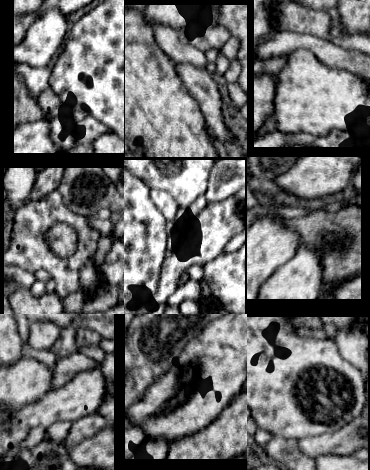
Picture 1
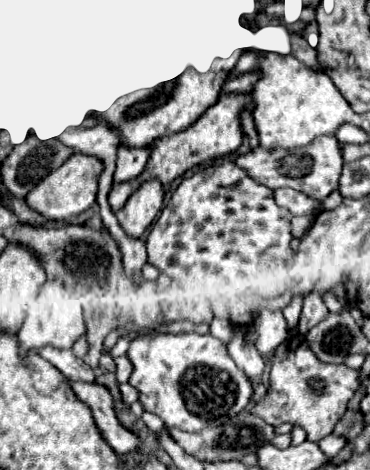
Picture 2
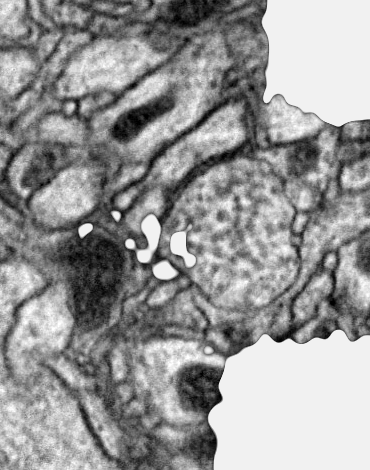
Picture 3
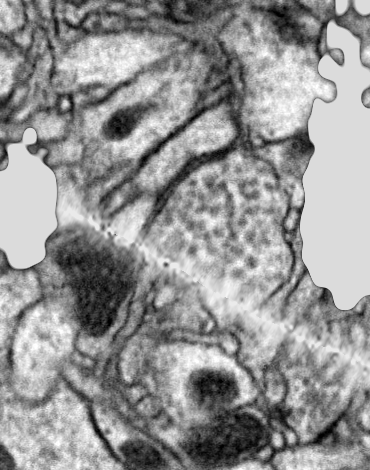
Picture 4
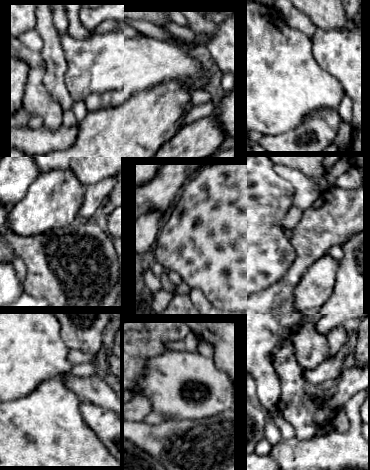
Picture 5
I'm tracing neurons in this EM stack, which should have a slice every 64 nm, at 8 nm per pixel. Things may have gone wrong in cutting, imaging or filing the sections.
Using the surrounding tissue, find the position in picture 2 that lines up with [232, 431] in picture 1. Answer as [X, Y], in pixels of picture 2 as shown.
[216, 130]

